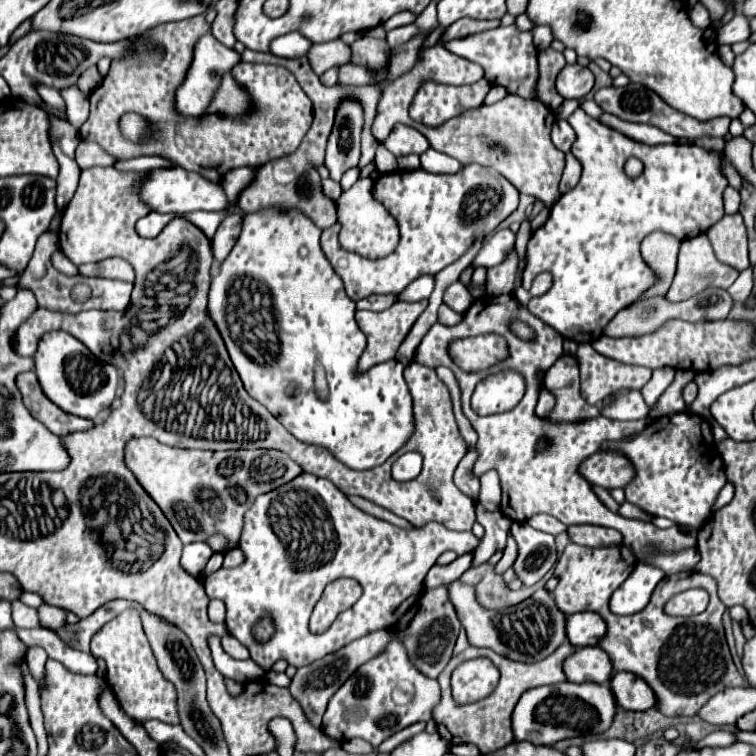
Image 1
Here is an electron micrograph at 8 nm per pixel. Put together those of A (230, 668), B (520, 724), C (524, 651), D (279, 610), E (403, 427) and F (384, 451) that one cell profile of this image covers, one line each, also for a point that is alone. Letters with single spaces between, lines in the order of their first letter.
A
B
C
D
E F

